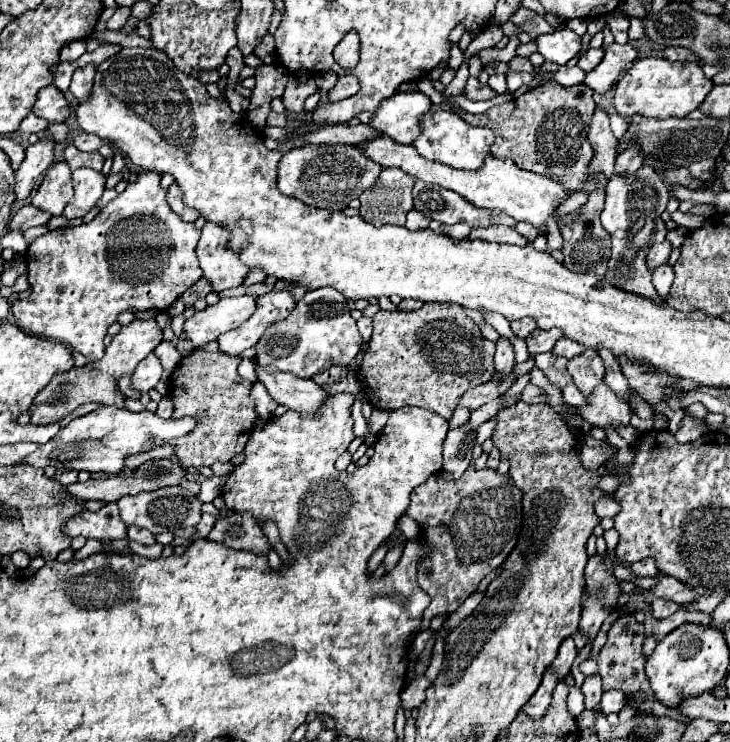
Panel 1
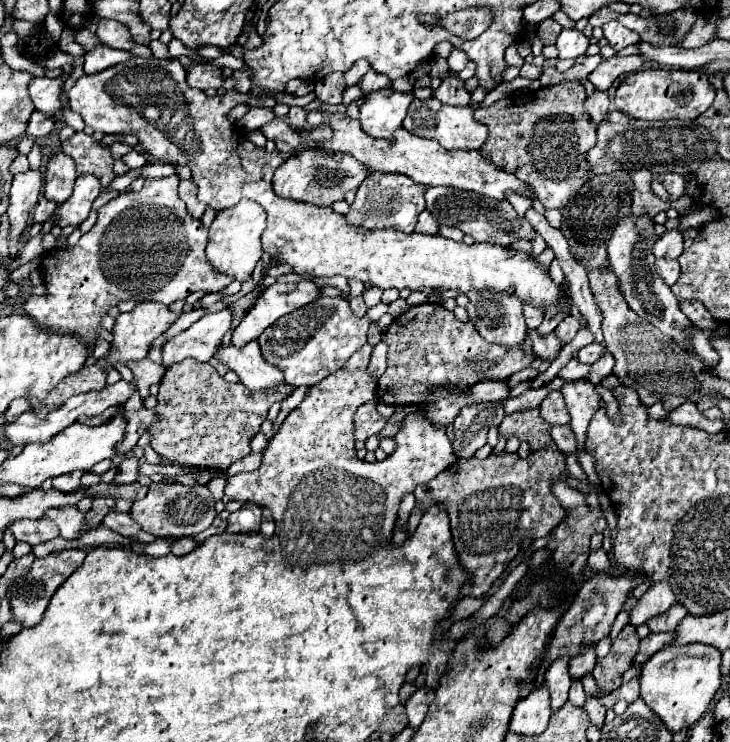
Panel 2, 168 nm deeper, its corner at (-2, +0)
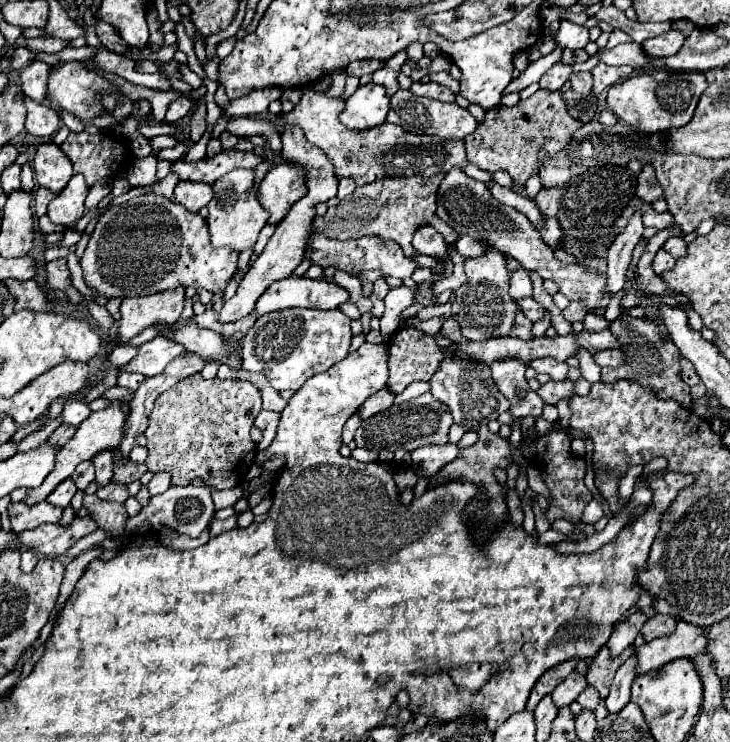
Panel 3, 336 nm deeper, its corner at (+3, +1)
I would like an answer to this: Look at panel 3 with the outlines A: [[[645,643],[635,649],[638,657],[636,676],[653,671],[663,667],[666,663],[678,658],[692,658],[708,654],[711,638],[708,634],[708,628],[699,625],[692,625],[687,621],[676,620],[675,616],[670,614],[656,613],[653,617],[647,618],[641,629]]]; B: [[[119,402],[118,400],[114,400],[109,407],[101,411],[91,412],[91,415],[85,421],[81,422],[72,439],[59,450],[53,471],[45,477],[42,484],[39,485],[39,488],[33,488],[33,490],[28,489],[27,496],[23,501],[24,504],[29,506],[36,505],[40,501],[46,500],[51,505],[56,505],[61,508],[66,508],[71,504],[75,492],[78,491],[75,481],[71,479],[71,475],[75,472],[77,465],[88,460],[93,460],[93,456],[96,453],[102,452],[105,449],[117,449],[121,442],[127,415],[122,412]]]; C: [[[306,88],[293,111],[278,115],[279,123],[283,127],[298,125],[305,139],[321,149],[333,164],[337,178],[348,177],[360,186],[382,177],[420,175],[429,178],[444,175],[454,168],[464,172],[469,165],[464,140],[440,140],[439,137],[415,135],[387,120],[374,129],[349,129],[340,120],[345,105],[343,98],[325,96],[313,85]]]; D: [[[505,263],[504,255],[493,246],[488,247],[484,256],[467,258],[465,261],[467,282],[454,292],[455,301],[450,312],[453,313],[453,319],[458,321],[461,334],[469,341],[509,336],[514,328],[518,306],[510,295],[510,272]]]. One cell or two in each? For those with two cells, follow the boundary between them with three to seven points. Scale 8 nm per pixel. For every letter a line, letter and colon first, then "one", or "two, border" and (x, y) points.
A: two, border (676, 620), (674, 628), (669, 633), (646, 642)
B: two, border (70, 477), (68, 476), (61, 480), (46, 497), (47, 499)
C: one
D: one

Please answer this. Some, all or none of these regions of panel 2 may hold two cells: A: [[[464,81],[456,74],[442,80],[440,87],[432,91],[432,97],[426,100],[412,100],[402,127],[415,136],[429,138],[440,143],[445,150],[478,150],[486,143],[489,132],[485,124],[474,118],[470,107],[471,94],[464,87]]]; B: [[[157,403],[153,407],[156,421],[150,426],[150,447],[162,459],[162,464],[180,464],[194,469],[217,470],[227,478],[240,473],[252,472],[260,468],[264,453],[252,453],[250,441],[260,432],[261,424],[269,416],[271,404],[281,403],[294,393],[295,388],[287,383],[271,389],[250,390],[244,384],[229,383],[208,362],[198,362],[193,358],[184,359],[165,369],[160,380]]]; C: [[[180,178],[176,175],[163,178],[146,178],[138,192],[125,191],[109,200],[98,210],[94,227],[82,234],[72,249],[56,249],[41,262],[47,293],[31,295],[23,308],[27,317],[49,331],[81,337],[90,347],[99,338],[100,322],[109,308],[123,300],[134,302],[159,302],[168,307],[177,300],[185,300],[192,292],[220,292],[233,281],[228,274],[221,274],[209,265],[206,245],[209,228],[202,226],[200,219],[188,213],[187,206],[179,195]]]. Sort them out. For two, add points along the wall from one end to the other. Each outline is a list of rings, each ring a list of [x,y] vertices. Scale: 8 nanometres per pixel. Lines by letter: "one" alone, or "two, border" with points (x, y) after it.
A: two, border (432, 97), (443, 103), (468, 105)
B: two, border (251, 452), (236, 459), (225, 472)
C: one

